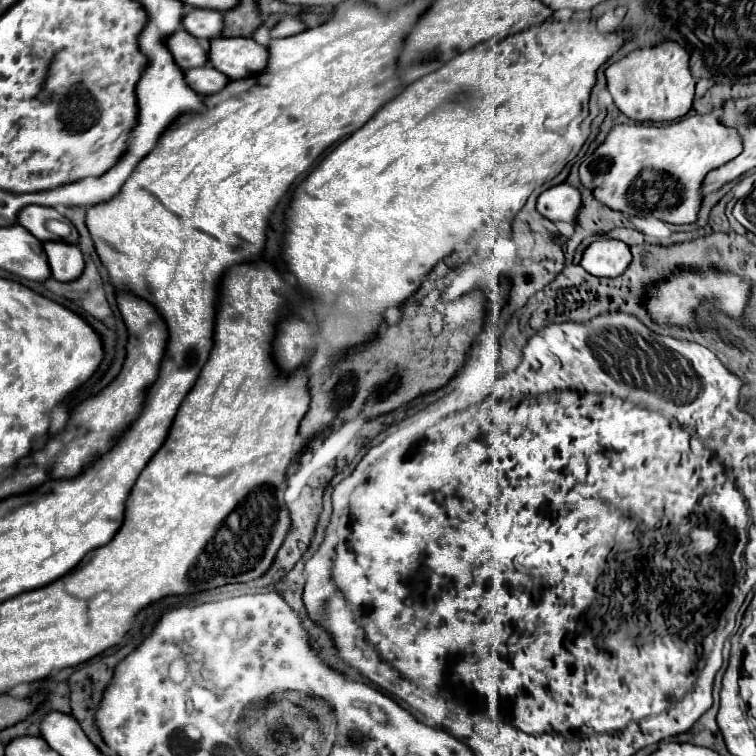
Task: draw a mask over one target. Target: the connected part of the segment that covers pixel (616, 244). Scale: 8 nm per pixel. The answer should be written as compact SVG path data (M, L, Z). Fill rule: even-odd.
M616 239L594 241L582 255L580 265L598 277L616 277L632 261L630 249L626 243Z

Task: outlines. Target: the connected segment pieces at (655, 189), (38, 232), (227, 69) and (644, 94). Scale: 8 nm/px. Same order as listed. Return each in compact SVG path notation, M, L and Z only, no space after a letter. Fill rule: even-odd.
M694 115L680 119L676 123L664 125L664 127L654 127L654 125L626 125L618 123L610 129L602 145L592 153L594 159L582 161L578 173L580 181L584 187L588 187L594 197L624 213L654 213L654 217L666 221L666 223L694 223L696 213L700 207L700 187L702 179L706 177L708 171L724 165L732 157L736 157L742 149L740 135L734 129L728 129L720 123L718 115Z
M32 205L32 207L24 207L18 215L18 223L28 229L36 239L40 239L42 243L46 241L54 241L56 235L52 235L48 229L46 229L46 221L48 219L62 219L60 213L52 207L38 207L38 205Z
M218 37L216 41L210 43L210 65L228 75L230 79L246 79L260 75L266 65L268 65L268 47L258 45L254 39L228 39L228 37Z
M676 41L634 49L606 67L606 89L616 107L634 121L674 121L690 111L694 99L694 77L688 59L686 49Z

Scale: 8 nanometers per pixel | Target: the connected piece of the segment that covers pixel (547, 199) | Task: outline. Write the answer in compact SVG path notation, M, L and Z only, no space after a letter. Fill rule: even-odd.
M570 183L548 187L540 193L536 209L550 221L574 221L580 207L580 191Z

